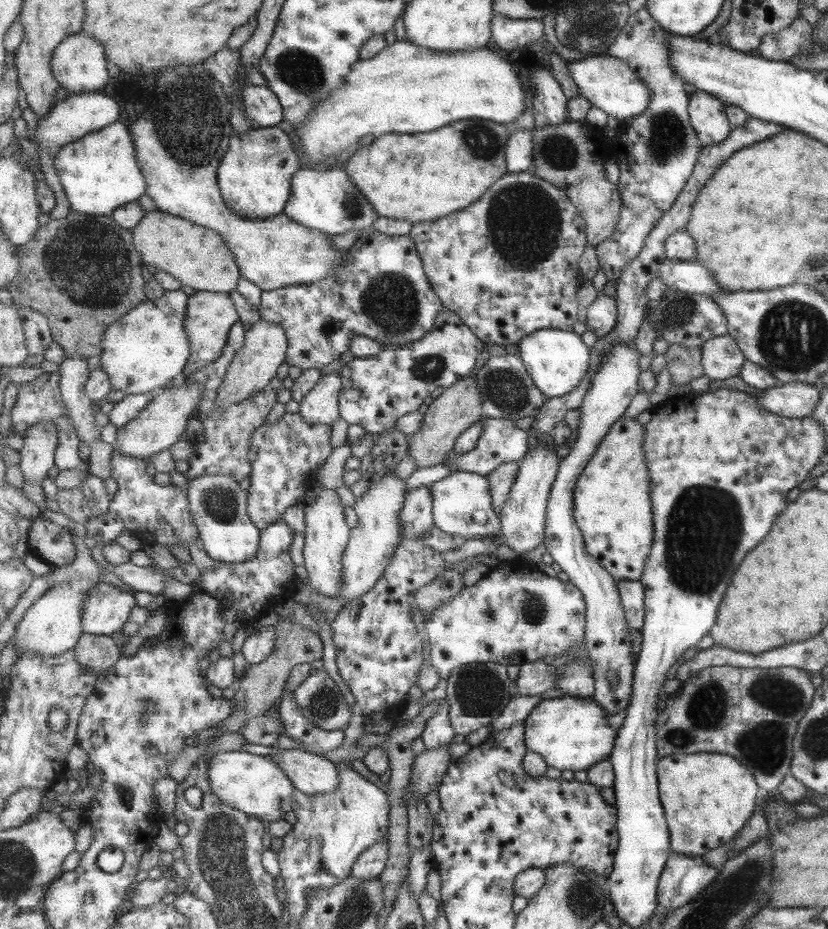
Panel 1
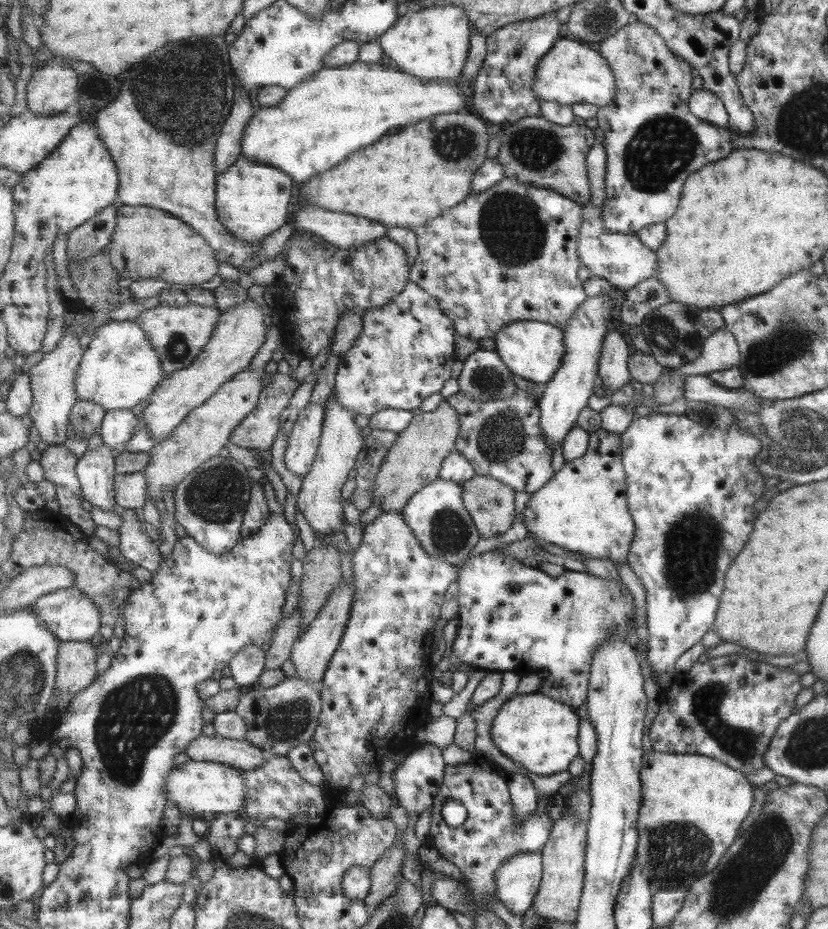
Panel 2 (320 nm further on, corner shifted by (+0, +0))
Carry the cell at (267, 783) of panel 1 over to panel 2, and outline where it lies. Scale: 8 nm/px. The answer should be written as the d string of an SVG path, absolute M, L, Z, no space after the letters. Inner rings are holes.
M187 761L175 767L168 776L166 797L182 814L189 814L193 819L201 814L212 812L215 815L241 813L246 797L244 775L240 769L222 762Z

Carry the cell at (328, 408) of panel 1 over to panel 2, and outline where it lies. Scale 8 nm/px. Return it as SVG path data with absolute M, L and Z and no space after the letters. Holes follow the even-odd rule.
M310 405L300 414L299 420L288 437L284 464L303 481L314 467L321 435L324 429L326 405Z

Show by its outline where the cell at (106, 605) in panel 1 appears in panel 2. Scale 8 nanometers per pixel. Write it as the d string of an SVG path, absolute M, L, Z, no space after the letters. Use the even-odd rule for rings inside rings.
M75 586L63 588L63 590L55 590L55 592L43 596L35 602L31 610L35 611L35 615L39 617L39 621L43 625L47 624L47 629L60 642L90 642L93 636L100 634L102 621L99 607L93 603L92 599L89 599L89 596L85 595L85 593L78 590Z

